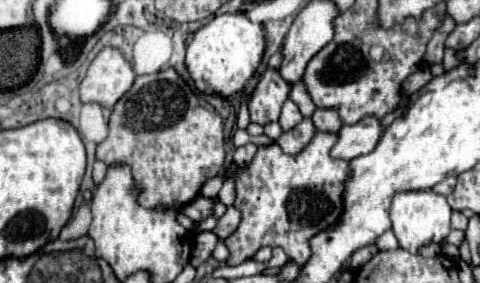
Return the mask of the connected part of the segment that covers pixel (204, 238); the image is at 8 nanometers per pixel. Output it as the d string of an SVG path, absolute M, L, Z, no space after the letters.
M201 232L201 234L197 234L195 236L195 246L191 254L190 264L193 264L193 266L203 264L211 256L217 240L219 238L213 232Z

